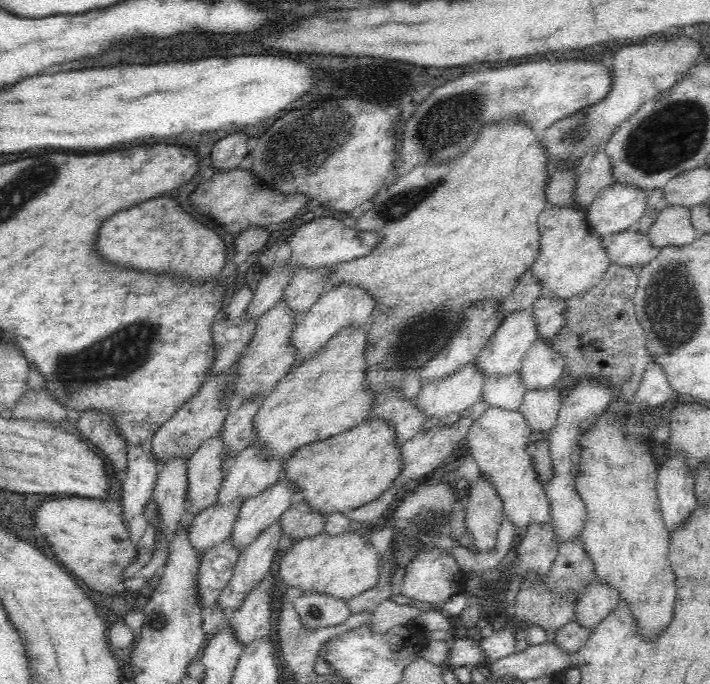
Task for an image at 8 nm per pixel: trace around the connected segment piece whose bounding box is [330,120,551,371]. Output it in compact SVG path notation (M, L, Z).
M508 120L508 122L496 122L496 124L486 124L480 128L476 142L471 144L463 153L456 155L453 159L446 159L441 163L417 164L410 168L410 172L401 176L392 185L385 189L380 188L372 197L373 207L364 212L357 220L352 222L352 227L358 231L378 231L382 235L382 240L378 240L376 248L354 260L344 262L339 265L339 269L332 271L330 280L338 279L333 287L340 283L356 283L368 291L368 295L376 299L374 313L370 317L368 324L368 340L364 348L366 365L382 365L382 367L406 367L418 370L424 363L430 360L431 356L437 354L445 347L446 341L453 335L461 322L461 314L472 307L478 301L486 299L496 299L500 302L510 294L518 278L532 266L538 258L540 252L540 231L538 231L539 214L547 207L546 184L550 180L550 173L546 169L548 163L548 153L540 143L540 136L536 136L534 130L525 122L519 120Z

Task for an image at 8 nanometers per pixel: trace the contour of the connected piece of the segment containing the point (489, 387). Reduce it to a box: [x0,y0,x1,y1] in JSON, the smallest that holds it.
[481,371,526,410]

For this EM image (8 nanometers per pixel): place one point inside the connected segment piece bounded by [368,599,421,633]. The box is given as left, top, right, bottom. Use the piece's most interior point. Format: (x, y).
(388, 615)

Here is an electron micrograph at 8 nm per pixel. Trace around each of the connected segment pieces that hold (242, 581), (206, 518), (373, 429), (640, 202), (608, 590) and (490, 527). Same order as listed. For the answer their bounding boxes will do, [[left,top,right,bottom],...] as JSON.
[[217,520,283,611],[189,500,242,554],[282,420,403,514],[586,183,647,242],[574,577,621,630],[462,476,504,552]]

